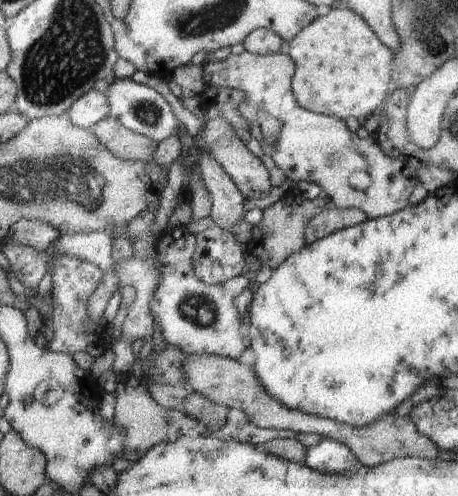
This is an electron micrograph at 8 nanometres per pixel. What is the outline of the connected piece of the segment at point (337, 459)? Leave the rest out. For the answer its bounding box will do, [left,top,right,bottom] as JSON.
[304,438,357,474]

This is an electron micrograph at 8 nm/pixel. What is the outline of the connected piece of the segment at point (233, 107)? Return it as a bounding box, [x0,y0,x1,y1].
[196,87,250,142]

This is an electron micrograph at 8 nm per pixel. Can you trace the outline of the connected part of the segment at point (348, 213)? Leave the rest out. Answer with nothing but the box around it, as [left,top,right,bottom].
[303,204,365,245]

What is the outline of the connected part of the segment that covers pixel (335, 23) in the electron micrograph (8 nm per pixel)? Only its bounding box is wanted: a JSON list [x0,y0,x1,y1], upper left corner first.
[283,6,393,118]

